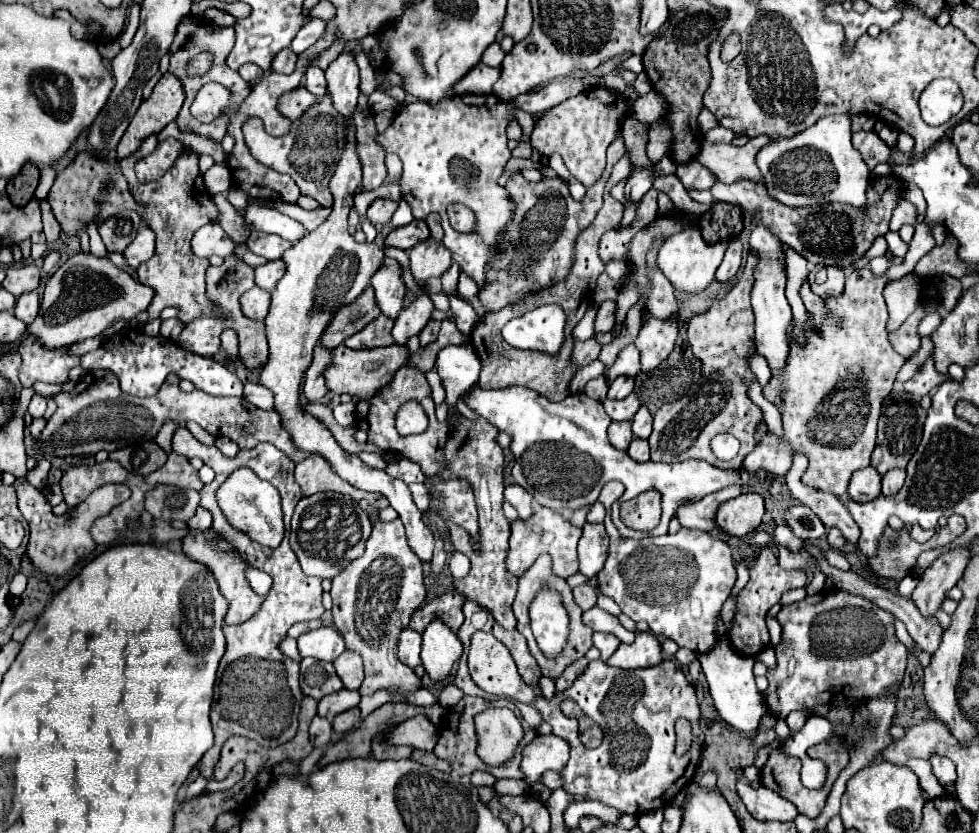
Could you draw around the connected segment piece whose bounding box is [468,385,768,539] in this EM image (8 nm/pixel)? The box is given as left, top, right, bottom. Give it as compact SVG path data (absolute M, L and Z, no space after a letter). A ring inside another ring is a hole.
M518 385L484 391L484 389L472 389L468 405L474 413L482 415L484 419L492 421L500 431L512 435L512 453L514 453L514 467L512 467L512 479L516 485L524 487L534 503L548 507L552 511L572 509L578 507L590 507L594 505L594 497L602 489L604 483L616 479L620 481L626 491L622 501L630 501L636 495L658 489L662 493L662 521L656 529L642 533L642 531L630 531L626 525L622 525L620 515L612 515L612 521L622 537L658 537L668 533L668 523L674 515L674 511L688 503L688 501L700 501L708 493L720 491L730 485L740 485L744 489L752 487L754 483L760 483L768 477L766 471L758 471L756 479L746 473L746 469L740 471L724 471L718 469L706 461L700 459L688 459L682 463L636 463L628 457L626 451L618 451L610 445L606 437L606 429L612 423L612 419L606 415L600 401L580 395L568 395L560 403L552 403L540 393L532 389L524 389ZM552 469L554 471L546 471Z

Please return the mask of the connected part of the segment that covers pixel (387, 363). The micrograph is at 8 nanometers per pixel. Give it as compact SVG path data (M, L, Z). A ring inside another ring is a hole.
M338 345L336 349L332 349L330 355L332 355L332 363L324 369L326 387L338 395L350 393L350 395L358 395L360 399L368 399L380 387L392 381L396 369L400 369L408 357L408 347L390 345L390 347L380 347L380 349L354 351L354 349L348 349L346 345Z

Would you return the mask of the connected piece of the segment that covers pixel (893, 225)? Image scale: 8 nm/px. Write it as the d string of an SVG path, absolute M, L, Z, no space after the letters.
M902 199L900 205L894 209L892 213L892 221L890 221L890 231L898 231L902 225L916 225L916 207Z

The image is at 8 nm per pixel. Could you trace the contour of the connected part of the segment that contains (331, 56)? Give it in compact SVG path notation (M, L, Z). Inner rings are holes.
M339 38L338 41L334 43L334 47L332 47L328 53L322 53L322 55L320 55L320 57L318 57L318 59L316 59L312 65L320 67L320 69L328 69L328 65L330 65L330 63L332 63L332 61L334 61L334 59L336 59L340 53L342 53L344 46L345 42Z

